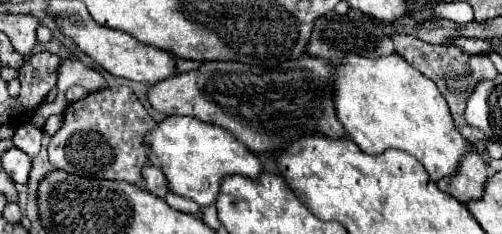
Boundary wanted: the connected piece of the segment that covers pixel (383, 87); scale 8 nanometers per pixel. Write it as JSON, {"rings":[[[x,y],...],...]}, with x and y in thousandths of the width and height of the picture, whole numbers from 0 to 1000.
{"rings":[[[783,226],[771,244],[715,244],[715,235],[691,235],[687,269],[671,286],[671,329],[667,329],[667,457],[671,457],[671,500],[683,526],[691,577],[735,662],[743,654],[763,654],[771,637],[799,637],[823,662],[843,714],[851,722],[855,756],[863,774],[875,774],[882,756],[906,748],[918,679],[950,645],[946,611],[934,611],[918,568],[910,568],[910,543],[902,534],[894,457],[886,423],[878,415],[871,363],[843,329],[831,295],[823,295],[799,235]]]}

